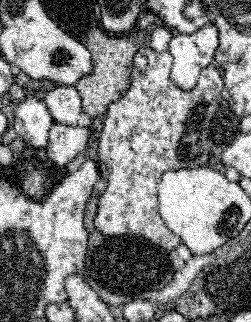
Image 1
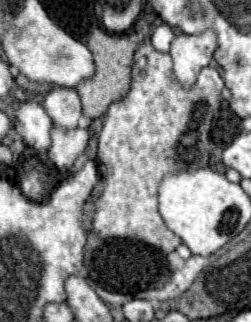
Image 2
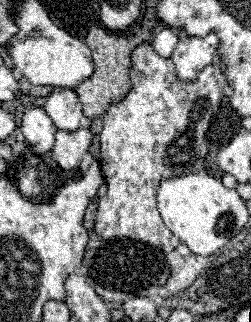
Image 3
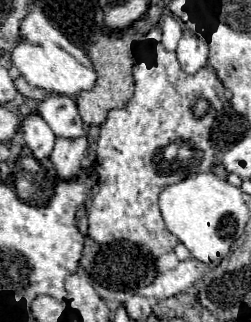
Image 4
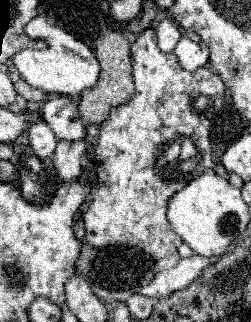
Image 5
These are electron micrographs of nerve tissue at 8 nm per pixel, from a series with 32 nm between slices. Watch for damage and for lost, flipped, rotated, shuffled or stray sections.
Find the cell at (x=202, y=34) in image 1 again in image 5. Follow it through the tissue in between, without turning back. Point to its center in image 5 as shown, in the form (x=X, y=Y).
(x=191, y=56)

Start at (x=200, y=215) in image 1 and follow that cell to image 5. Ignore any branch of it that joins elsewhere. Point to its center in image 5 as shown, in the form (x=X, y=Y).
(x=209, y=213)

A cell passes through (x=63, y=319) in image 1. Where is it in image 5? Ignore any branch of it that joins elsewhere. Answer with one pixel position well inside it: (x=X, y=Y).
(x=44, y=314)

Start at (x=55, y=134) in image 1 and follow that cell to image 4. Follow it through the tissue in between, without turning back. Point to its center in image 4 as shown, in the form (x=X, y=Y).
(x=67, y=157)

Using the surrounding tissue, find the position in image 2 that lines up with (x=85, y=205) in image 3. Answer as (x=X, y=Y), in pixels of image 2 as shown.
(x=79, y=206)

